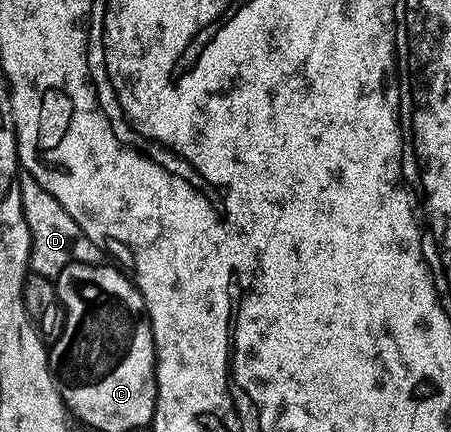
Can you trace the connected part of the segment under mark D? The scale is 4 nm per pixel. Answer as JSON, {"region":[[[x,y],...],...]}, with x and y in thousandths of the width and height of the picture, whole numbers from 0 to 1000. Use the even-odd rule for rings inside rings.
{"region":[[[60,377],[44,382],[42,431],[49,435],[49,477],[58,516],[69,532],[71,632],[122,653],[135,630],[164,606],[200,616],[222,613],[231,604],[231,576],[180,535],[177,521],[100,435],[93,435],[75,414],[75,405],[78,394],[69,394]]]}

